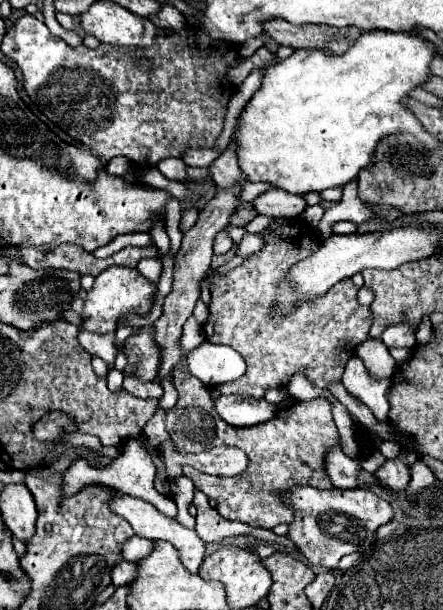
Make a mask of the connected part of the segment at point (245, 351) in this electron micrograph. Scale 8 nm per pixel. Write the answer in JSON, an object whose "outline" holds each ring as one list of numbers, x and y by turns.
{"outline":[[275,220,275,224,263,230,261,236,265,238,265,248,221,276,217,288,211,292,209,318,203,326,207,340,231,346,247,362,247,372,241,380,213,388,211,396,221,392,263,398,265,390,287,386,295,372,303,372,315,386,327,388,341,378,357,344,367,340,369,308,357,302,357,288,351,280,335,284,317,300,301,302,289,316,269,316,273,292,281,276,293,262,311,256,319,246,319,238,317,232,301,220]]}

